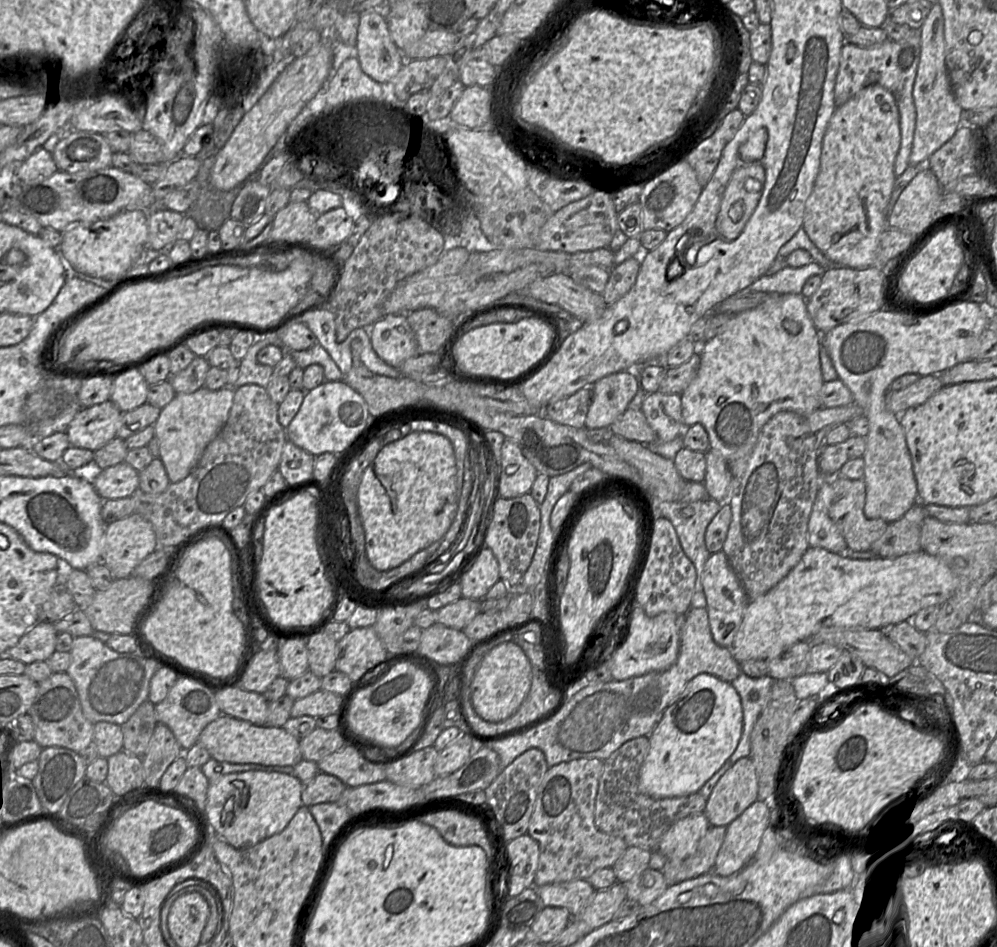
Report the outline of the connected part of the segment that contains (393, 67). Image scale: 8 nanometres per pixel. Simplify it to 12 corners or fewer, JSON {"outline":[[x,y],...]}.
{"outline":[[380,10],[360,13],[363,71],[392,81],[407,61]]}

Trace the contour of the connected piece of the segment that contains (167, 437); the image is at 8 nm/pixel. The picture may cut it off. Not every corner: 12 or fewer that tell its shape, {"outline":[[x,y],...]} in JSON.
{"outline":[[235,389],[179,393],[155,422],[168,485],[220,433]]}

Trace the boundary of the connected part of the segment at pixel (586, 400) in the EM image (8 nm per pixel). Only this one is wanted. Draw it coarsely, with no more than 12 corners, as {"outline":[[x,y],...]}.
{"outline":[[591,387],[549,403],[542,414],[558,424],[585,426]]}

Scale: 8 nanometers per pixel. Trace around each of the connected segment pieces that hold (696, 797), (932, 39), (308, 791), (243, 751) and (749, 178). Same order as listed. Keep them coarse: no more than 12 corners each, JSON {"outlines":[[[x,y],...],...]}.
{"outlines":[[[649,737],[606,760],[594,823],[628,847],[657,850],[699,793],[656,799],[638,787]],[[935,1],[920,28],[909,165],[963,125],[945,63]],[[320,772],[303,783],[303,805],[335,803],[346,787]],[[223,714],[198,743],[222,762],[294,767],[300,740],[283,727]],[[760,161],[729,179],[715,227],[736,239],[765,183]]]}

